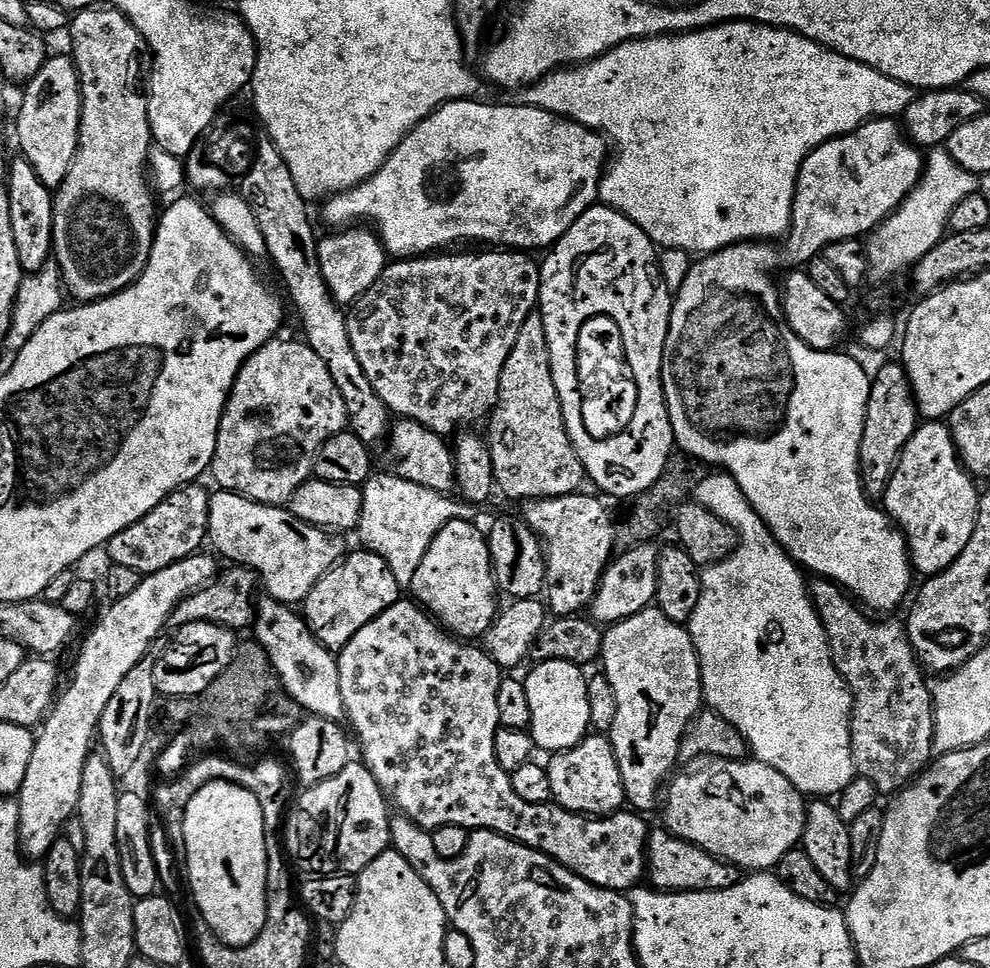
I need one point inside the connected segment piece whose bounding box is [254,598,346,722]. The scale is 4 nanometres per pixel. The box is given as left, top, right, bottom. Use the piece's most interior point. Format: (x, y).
(310, 672)

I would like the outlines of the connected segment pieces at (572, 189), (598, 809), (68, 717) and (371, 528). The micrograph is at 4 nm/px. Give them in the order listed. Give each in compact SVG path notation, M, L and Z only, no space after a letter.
M476 98L450 100L441 108L437 108L393 150L387 162L369 180L348 192L337 192L335 196L329 196L323 205L323 208L325 207L324 220L329 224L329 229L343 230L353 227L357 222L367 222L378 233L380 240L384 243L385 252L392 258L420 258L425 254L447 249L444 248L447 244L460 244L463 240L481 240L484 243L481 245L499 246L504 250L533 250L532 248L548 250L553 244L558 243L566 234L566 230L574 226L576 219L587 208L597 203L600 195L600 182L604 179L606 171L606 157L610 152L605 137L593 128L587 128L578 122L569 120L567 116L559 116L538 107L518 106L515 108L501 102L479 104L478 101L479 99Z
M589 734L578 746L557 752L549 760L552 761L547 761L546 767L550 774L552 800L567 812L599 818L610 816L625 807L622 770L618 770L618 758L607 735Z
M204 554L174 562L174 566L166 570L143 577L138 590L126 594L126 598L112 600L100 621L93 626L92 633L85 638L68 689L66 684L35 733L34 755L26 769L26 782L22 782L18 793L20 850L29 861L43 861L54 842L61 839L68 821L76 816L78 798L82 794L82 770L93 755L106 702L114 698L122 678L151 653L148 651L152 648L152 640L159 638L164 627L169 627L172 611L193 592L212 583L217 575L215 562L207 560Z
M391 472L375 473L362 486L363 510L356 532L360 534L361 544L367 551L382 558L391 568L395 580L401 588L411 584L426 556L434 538L442 527L454 519L477 523L477 505L465 501L452 500L447 493L430 490L418 483L398 478Z

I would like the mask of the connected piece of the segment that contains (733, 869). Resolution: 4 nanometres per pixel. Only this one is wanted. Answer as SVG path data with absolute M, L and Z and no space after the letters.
M649 831L647 879L651 887L666 892L713 892L726 890L742 878L741 869L726 860L719 860L714 854L702 850L697 844L680 840L667 831Z

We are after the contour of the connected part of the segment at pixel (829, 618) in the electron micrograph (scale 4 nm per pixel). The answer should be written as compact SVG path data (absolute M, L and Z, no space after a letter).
M823 578L813 579L808 584L808 595L812 598L812 605L816 611L816 617L822 622L822 626L826 630L826 638L832 651L834 666L838 670L838 674L842 674L842 678L848 684L848 689L852 692L851 750L853 769L857 775L866 778L867 781L873 782L879 795L897 795L911 784L921 772L927 769L934 754L933 738L936 734L936 711L932 705L932 690L929 681L924 681L926 672L921 665L920 657L917 656L916 651L912 648L907 627L901 621L899 624L898 621L892 620L896 618L873 618L853 597L849 596L840 585L834 583L832 580Z

